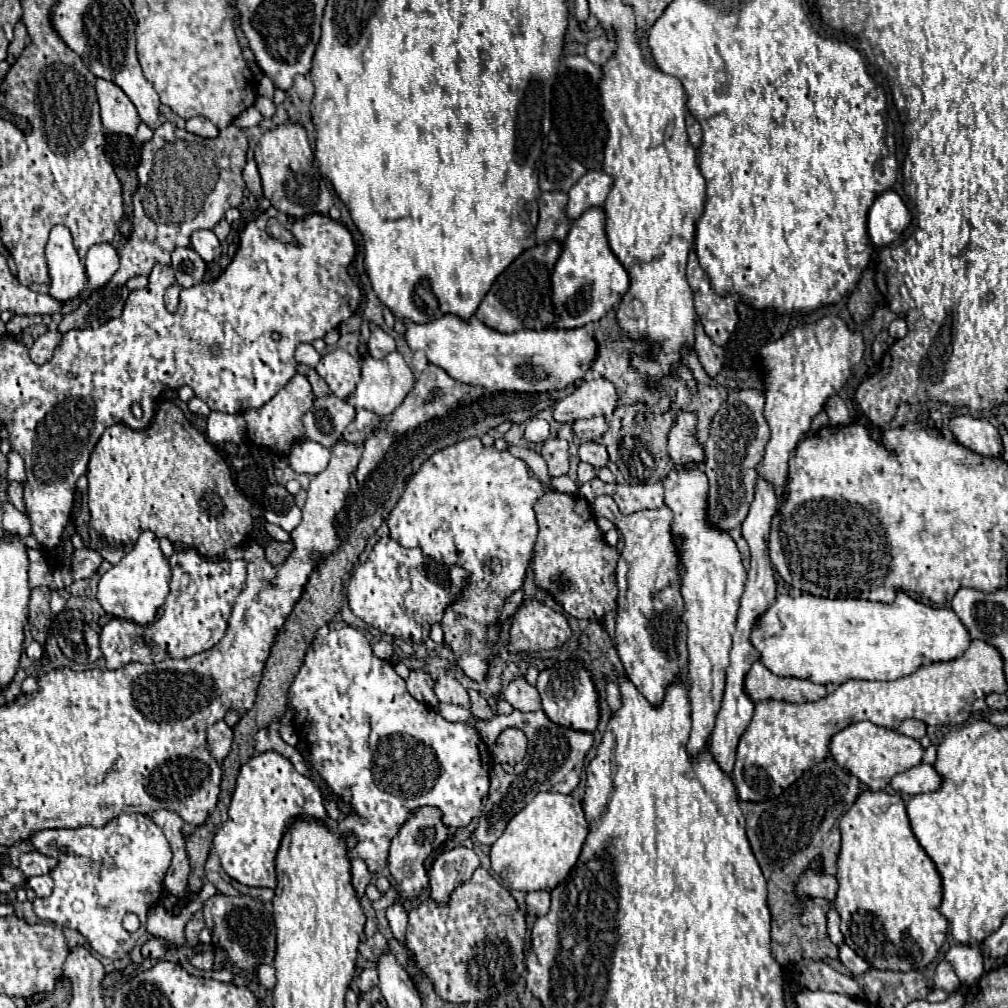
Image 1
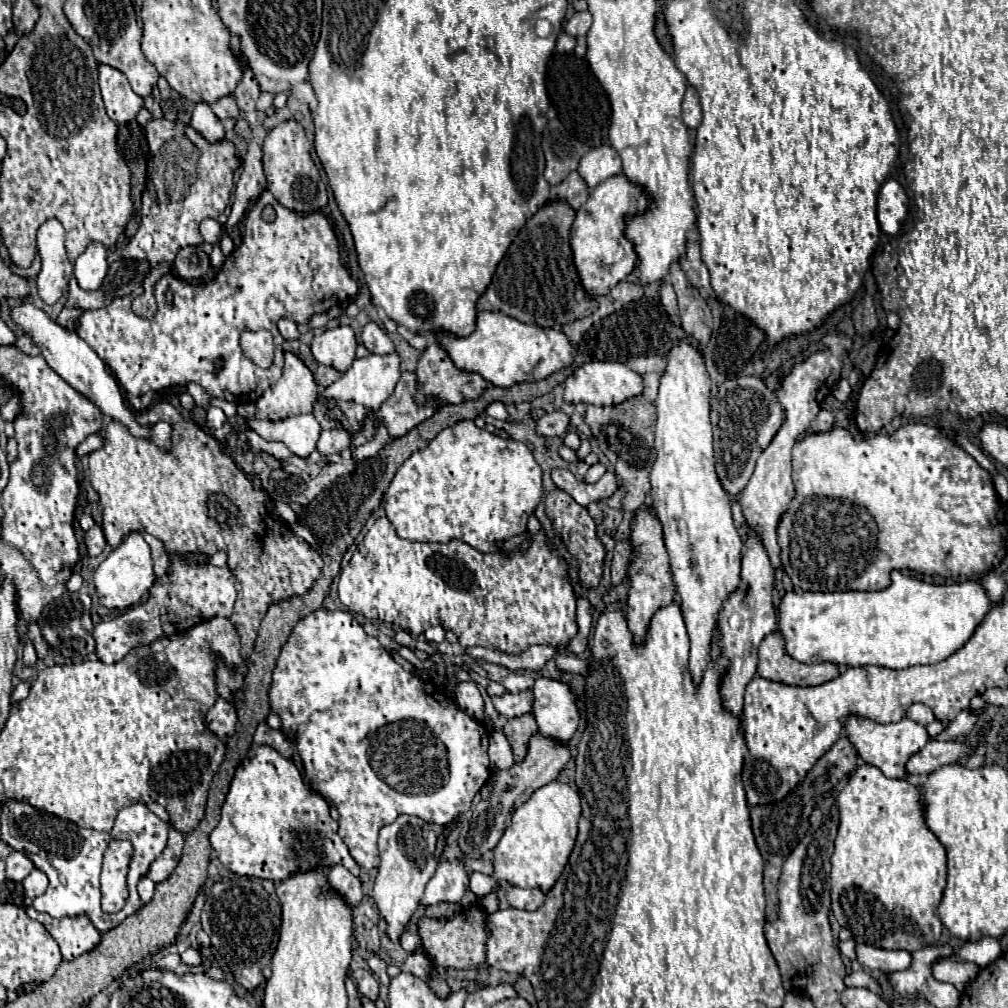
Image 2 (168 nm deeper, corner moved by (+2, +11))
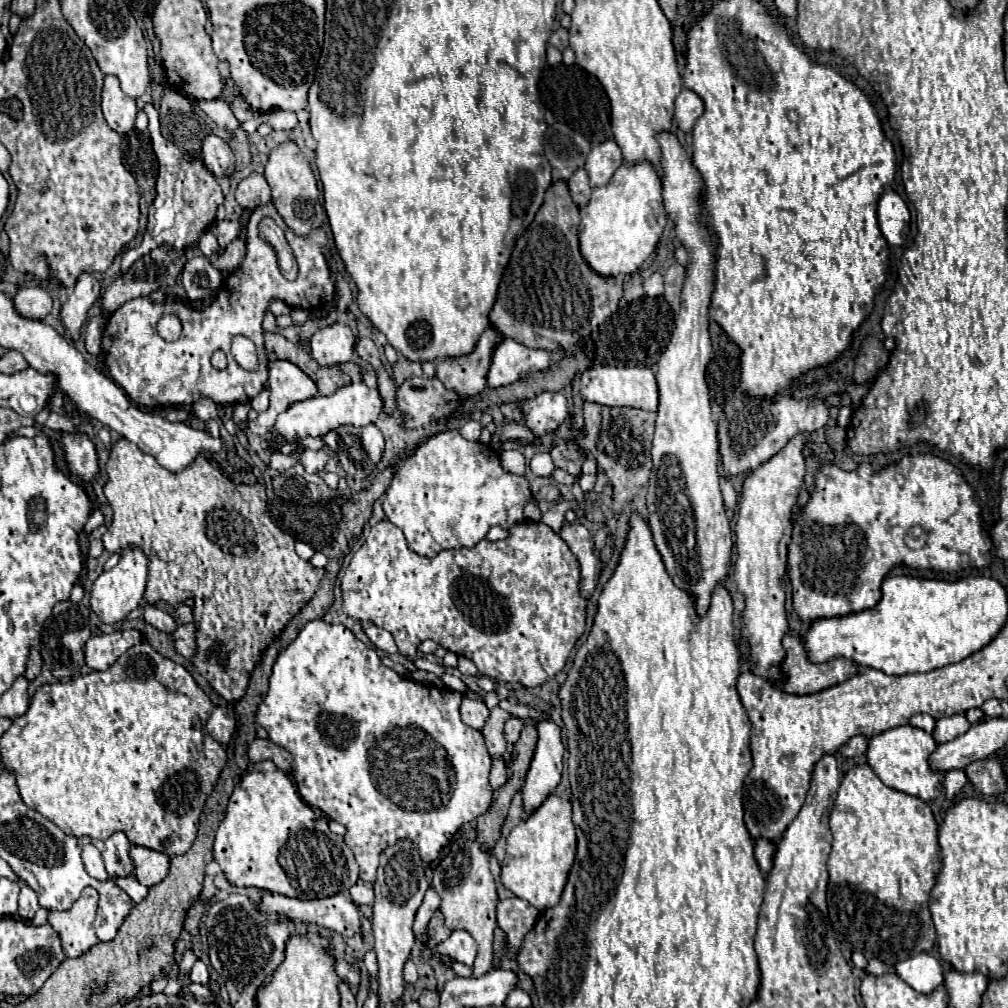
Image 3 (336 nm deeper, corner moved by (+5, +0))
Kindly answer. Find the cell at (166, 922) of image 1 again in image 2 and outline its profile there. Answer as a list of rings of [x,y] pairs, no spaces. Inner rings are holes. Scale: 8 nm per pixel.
[[[143,876],[139,880],[139,884],[137,884],[137,892],[139,892],[139,896],[141,896],[143,902],[149,902],[153,898],[153,892],[155,892],[155,882],[151,882],[151,878]]]

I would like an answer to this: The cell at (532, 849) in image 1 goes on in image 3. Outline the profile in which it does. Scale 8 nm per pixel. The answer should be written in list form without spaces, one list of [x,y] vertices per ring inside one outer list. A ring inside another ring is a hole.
[[[548,795],[546,801],[508,835],[506,857],[502,863],[502,883],[516,897],[528,901],[536,909],[556,905],[568,879],[568,871],[576,855],[576,827],[572,823],[570,801]]]

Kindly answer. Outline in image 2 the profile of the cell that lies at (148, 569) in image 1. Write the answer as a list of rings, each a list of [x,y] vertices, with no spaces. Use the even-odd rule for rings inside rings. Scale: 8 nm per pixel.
[[[133,532],[121,546],[117,546],[97,566],[93,574],[93,582],[99,594],[99,604],[105,608],[117,608],[117,610],[125,610],[137,604],[143,598],[143,594],[149,592],[149,588],[153,586],[153,580],[155,576],[153,576],[153,560],[151,560],[149,544],[137,532]]]

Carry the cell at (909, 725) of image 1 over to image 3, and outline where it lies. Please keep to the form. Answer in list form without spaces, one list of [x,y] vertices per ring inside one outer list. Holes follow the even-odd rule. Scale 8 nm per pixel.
[[[920,713],[920,715],[914,715],[912,719],[910,719],[910,725],[912,727],[918,727],[918,729],[924,729],[926,733],[932,733],[932,729],[934,729],[934,717],[930,717],[930,715],[924,715],[924,713]]]

